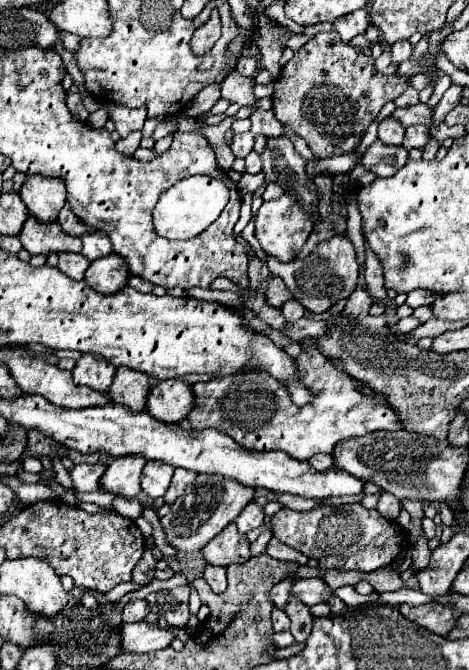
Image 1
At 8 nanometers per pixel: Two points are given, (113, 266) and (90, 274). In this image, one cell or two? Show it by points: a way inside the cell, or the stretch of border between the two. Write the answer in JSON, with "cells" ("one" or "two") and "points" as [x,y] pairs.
{"cells":"one","points":[[90,273]]}

